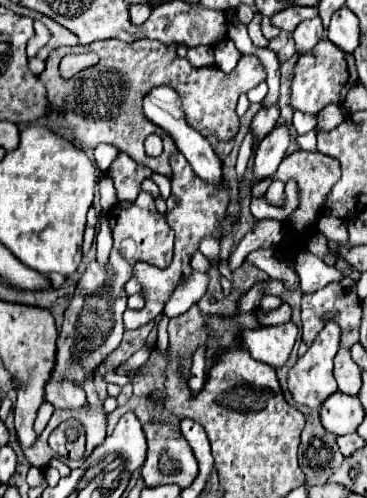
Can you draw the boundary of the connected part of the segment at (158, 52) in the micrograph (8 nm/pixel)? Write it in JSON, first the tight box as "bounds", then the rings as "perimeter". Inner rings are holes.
{"bounds":[38,39,266,177],"perimeter":[[[104,39],[104,41],[94,41],[92,45],[78,45],[78,47],[58,47],[58,49],[52,49],[52,51],[50,51],[50,55],[48,55],[48,59],[46,59],[46,69],[44,69],[44,71],[42,71],[40,75],[38,75],[38,79],[40,79],[40,81],[42,81],[44,85],[46,85],[46,97],[48,97],[48,101],[50,101],[50,111],[46,113],[46,119],[48,119],[48,121],[52,121],[52,123],[56,123],[56,125],[60,125],[60,127],[66,127],[66,129],[70,129],[70,131],[74,133],[74,139],[76,139],[76,141],[78,141],[78,143],[80,143],[82,147],[88,147],[88,149],[94,149],[94,147],[96,147],[96,145],[100,145],[100,143],[112,143],[112,145],[116,145],[116,147],[118,147],[120,151],[124,151],[124,153],[128,153],[128,155],[130,155],[130,157],[132,157],[132,159],[134,159],[136,163],[140,163],[140,165],[148,165],[148,167],[150,167],[150,169],[152,169],[154,173],[162,173],[162,175],[166,175],[166,177],[170,177],[170,175],[172,175],[172,169],[170,169],[170,157],[172,157],[174,153],[178,153],[178,149],[176,149],[176,143],[174,143],[174,139],[172,139],[172,137],[168,137],[168,133],[164,133],[164,129],[160,129],[160,127],[156,127],[156,125],[154,125],[152,121],[148,121],[148,119],[144,117],[144,113],[142,113],[142,99],[144,99],[144,97],[148,95],[148,91],[150,91],[150,89],[154,89],[154,87],[160,87],[160,85],[170,85],[170,87],[172,87],[172,89],[174,89],[174,91],[176,91],[176,93],[180,95],[180,101],[182,101],[182,109],[184,109],[184,113],[186,113],[186,121],[188,121],[188,125],[190,125],[192,129],[196,129],[196,131],[198,131],[198,133],[202,133],[204,137],[210,137],[210,135],[214,135],[216,139],[234,139],[234,137],[236,137],[236,133],[238,133],[238,127],[240,127],[240,117],[236,115],[236,103],[238,103],[238,97],[240,97],[242,93],[248,93],[250,89],[254,89],[254,87],[256,87],[256,85],[260,85],[262,81],[266,81],[266,71],[264,71],[264,67],[262,67],[262,63],[260,63],[260,61],[258,61],[258,59],[256,59],[254,55],[242,55],[242,57],[240,57],[240,61],[238,61],[238,65],[236,65],[236,69],[234,69],[232,73],[224,73],[224,71],[220,71],[220,69],[216,67],[216,65],[212,65],[212,67],[192,67],[192,65],[190,65],[190,61],[188,61],[186,57],[182,57],[182,59],[180,59],[180,57],[176,57],[176,45],[174,45],[174,43],[172,43],[172,45],[166,45],[166,43],[162,43],[162,41],[150,41],[150,39],[136,39],[134,43],[124,43],[124,41],[118,41],[118,39]],[[90,51],[92,51],[92,53],[96,53],[96,55],[100,57],[100,61],[98,61],[96,65],[92,65],[92,67],[86,67],[86,69],[82,69],[82,71],[78,71],[78,73],[76,73],[76,75],[74,75],[72,79],[64,79],[64,77],[60,75],[60,59],[62,59],[64,55],[68,55],[68,53],[90,53]],[[148,133],[158,133],[158,135],[162,135],[162,133],[164,133],[164,135],[162,135],[162,139],[164,139],[164,153],[162,153],[160,157],[150,157],[150,155],[146,155],[146,153],[144,153],[144,139],[146,139],[146,135],[148,135]]]}

